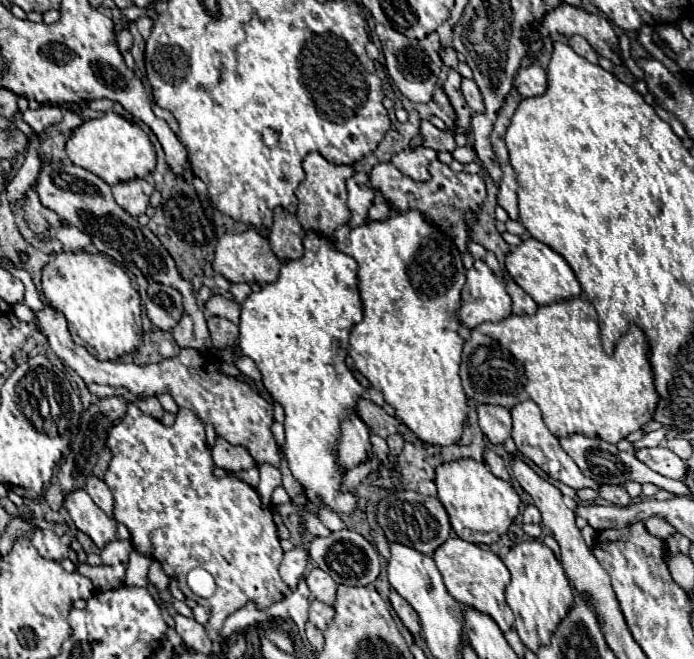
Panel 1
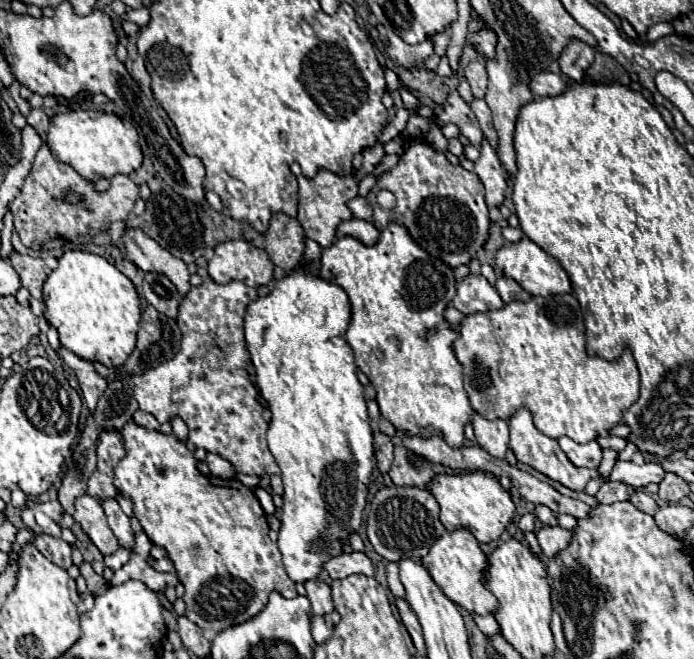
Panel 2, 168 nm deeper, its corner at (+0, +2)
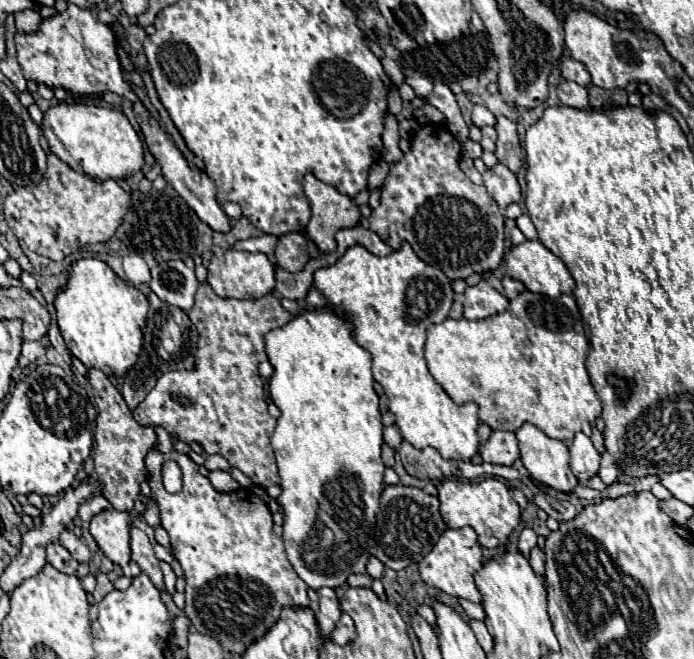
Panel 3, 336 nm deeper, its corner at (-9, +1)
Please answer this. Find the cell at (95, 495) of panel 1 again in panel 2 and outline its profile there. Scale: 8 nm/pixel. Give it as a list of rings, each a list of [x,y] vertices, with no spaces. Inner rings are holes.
[[[109,499],[109,501],[103,501],[101,503],[103,509],[105,509],[105,515],[107,515],[107,521],[109,521],[109,527],[111,531],[115,533],[115,537],[119,539],[119,545],[133,551],[135,549],[135,533],[129,525],[129,517],[121,511],[119,503],[115,499]]]

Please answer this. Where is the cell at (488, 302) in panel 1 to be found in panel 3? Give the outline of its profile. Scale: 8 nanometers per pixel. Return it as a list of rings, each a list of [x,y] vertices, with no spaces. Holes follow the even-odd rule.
[[[480,280],[476,286],[468,286],[464,292],[464,316],[468,320],[478,320],[506,310],[508,298],[492,288],[488,280]]]

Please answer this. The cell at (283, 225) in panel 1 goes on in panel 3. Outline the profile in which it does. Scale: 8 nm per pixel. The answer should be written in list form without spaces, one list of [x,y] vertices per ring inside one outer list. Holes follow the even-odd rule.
[[[288,232],[278,238],[276,262],[288,272],[300,272],[308,262],[306,238],[300,232]]]

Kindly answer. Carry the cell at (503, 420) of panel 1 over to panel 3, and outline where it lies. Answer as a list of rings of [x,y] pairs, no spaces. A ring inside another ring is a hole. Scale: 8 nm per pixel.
[[[492,430],[488,442],[482,446],[480,456],[482,456],[484,462],[490,462],[490,464],[512,466],[514,460],[520,456],[518,442],[516,442],[514,432],[508,432],[508,430]]]

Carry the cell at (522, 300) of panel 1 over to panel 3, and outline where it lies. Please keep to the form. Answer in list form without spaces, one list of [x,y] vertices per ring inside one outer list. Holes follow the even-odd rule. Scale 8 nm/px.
[[[504,276],[504,278],[502,278],[502,286],[504,286],[504,294],[506,294],[510,300],[516,298],[516,296],[524,290],[524,286],[522,286],[518,280],[510,278],[510,276]]]

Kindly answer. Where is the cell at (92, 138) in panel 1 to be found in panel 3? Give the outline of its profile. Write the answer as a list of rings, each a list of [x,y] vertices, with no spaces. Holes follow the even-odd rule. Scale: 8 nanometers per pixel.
[[[58,104],[44,114],[40,128],[50,150],[74,172],[88,174],[96,180],[118,180],[140,172],[144,166],[142,140],[120,110],[86,104]]]

